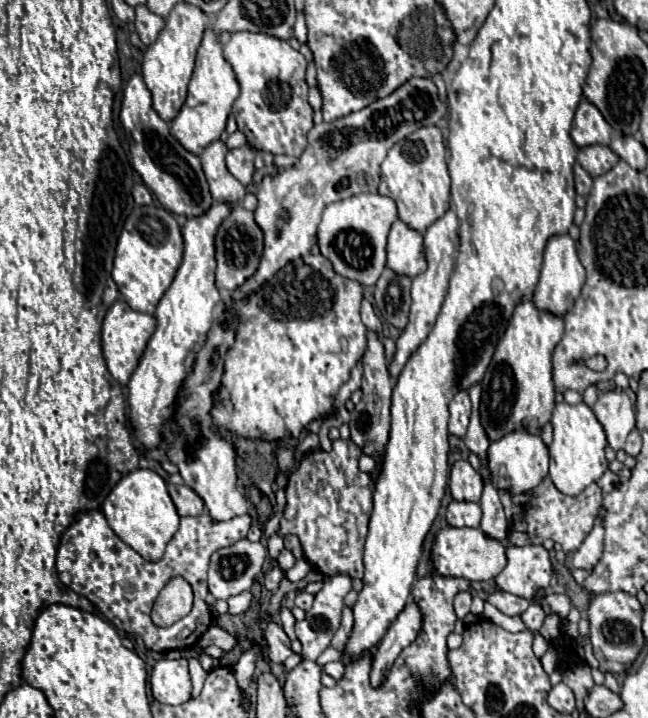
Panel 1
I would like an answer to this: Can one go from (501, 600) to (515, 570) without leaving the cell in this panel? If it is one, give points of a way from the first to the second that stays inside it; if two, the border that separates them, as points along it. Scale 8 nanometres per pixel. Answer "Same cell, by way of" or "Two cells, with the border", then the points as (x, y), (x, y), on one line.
Two cells, with the border (497, 589), (503, 590), (504, 592), (509, 592), (510, 594), (515, 594), (516, 596), (521, 596), (523, 599), (532, 602)

